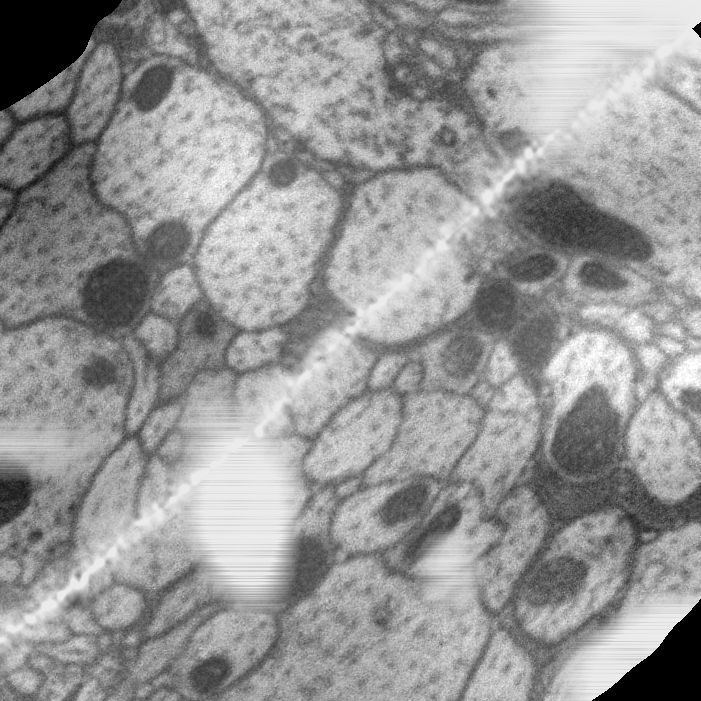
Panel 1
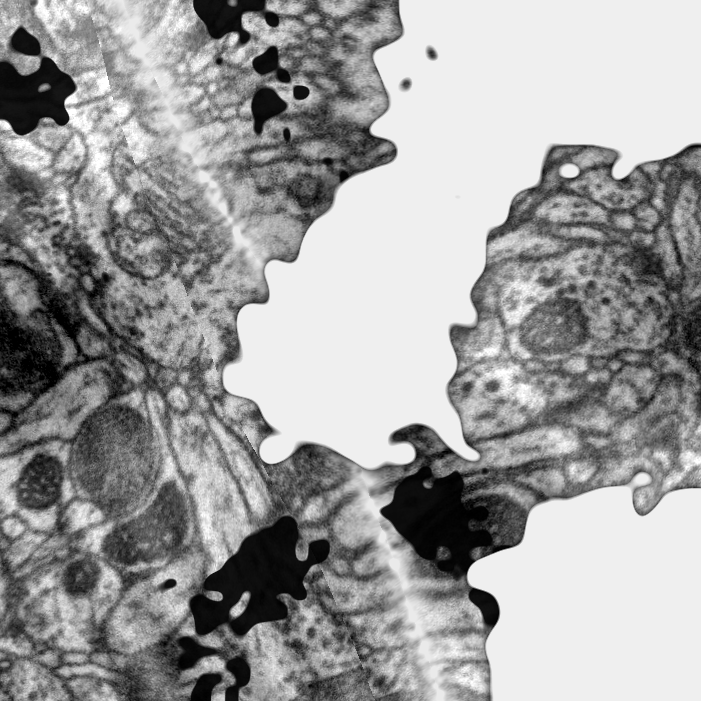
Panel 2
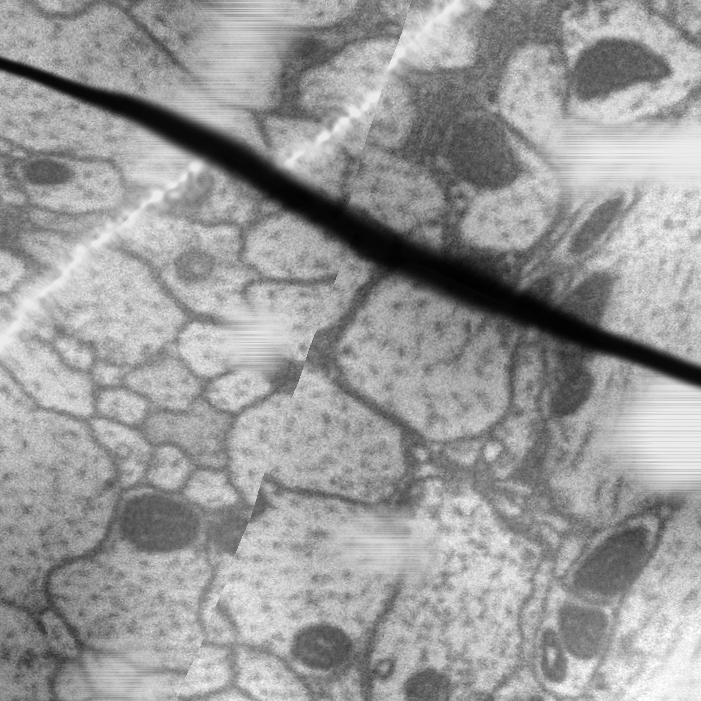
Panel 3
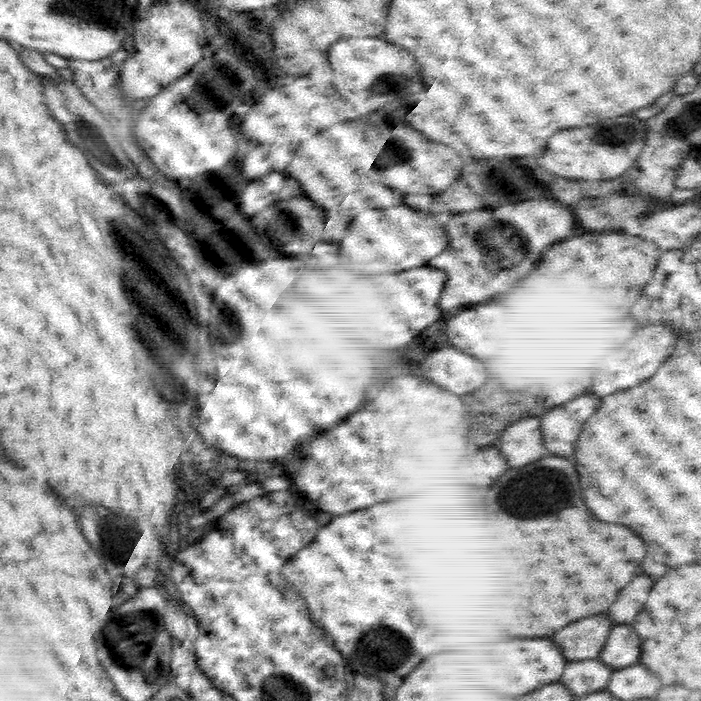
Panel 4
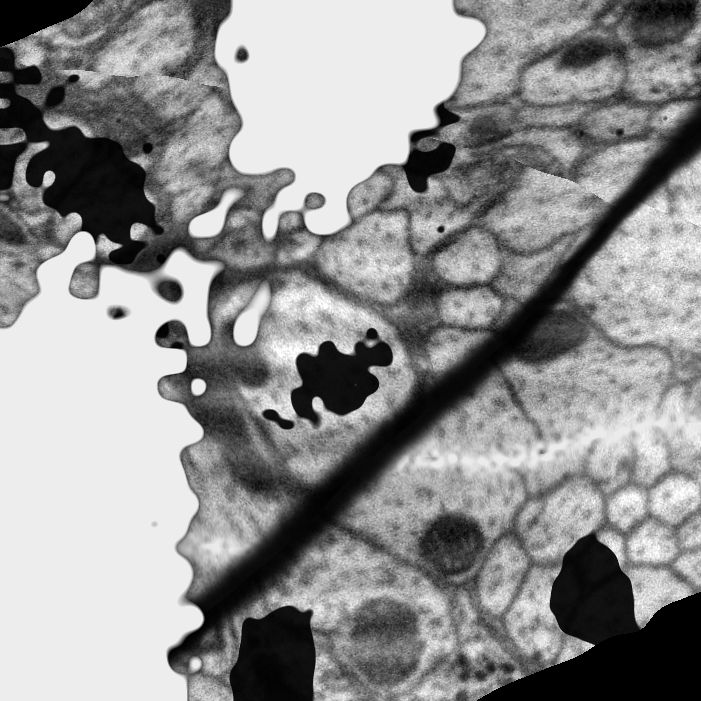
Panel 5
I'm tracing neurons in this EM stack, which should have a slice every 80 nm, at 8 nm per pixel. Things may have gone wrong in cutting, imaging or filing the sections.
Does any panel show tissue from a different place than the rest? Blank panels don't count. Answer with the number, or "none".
2

